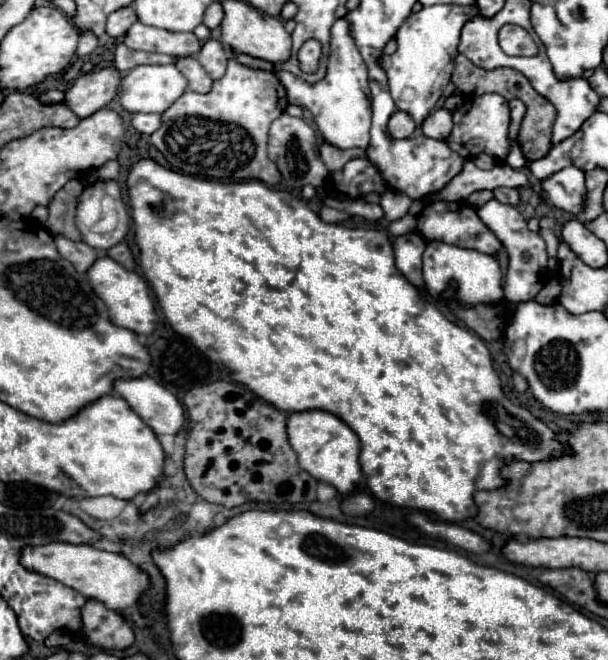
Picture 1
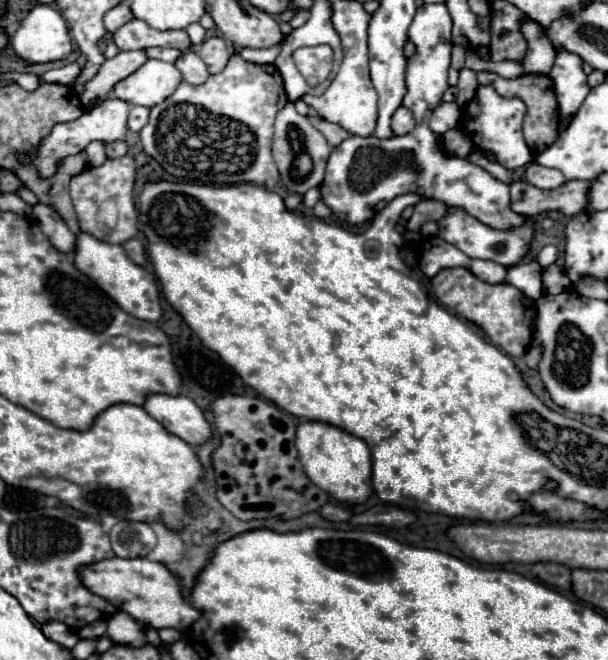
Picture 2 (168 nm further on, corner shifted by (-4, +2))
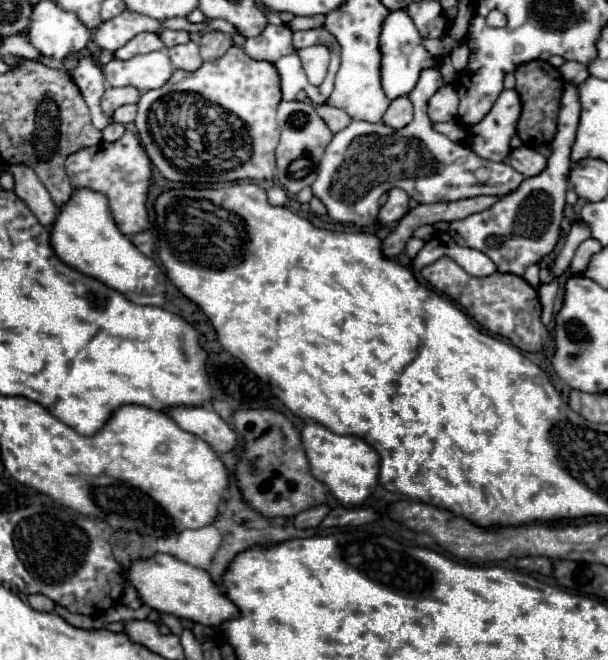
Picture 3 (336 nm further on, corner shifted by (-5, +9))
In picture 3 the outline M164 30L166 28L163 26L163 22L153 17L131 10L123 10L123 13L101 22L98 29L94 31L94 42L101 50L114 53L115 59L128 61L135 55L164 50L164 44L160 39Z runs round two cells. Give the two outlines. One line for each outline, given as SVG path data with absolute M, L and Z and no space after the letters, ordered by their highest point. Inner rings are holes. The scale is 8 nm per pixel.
M123 10L123 13L101 22L94 31L94 42L101 50L115 53L139 33L155 33L160 36L164 30L163 22L153 17Z
M139 33L131 41L128 41L126 45L117 49L114 53L114 58L119 59L119 61L128 61L135 55L160 50L164 50L164 44L159 35L155 33Z

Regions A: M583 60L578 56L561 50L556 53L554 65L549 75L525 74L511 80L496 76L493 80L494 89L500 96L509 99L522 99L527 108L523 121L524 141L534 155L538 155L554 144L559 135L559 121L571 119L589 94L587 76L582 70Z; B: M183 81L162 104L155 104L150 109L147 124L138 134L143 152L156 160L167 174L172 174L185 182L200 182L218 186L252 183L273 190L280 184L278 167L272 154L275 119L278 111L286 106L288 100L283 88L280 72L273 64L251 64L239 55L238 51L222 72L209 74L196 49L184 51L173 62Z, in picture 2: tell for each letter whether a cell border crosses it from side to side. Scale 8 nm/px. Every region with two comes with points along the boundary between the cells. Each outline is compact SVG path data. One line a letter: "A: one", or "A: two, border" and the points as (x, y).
A: two, border (549, 74), (555, 97), (561, 120)
B: two, border (211, 75), (198, 84), (183, 81)

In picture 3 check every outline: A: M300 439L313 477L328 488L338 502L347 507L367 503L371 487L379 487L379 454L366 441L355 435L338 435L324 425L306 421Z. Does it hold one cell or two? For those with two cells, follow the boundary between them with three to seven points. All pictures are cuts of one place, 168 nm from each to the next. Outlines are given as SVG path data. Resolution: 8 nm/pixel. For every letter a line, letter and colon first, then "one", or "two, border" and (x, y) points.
A: one

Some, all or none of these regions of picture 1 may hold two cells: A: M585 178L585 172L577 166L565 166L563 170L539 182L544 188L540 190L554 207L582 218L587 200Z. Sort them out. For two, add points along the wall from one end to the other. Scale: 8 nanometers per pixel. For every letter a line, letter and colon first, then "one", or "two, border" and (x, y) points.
A: one

